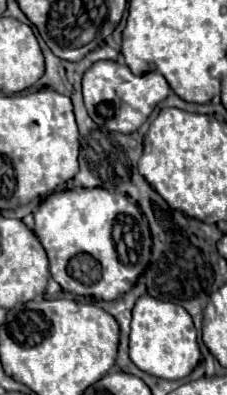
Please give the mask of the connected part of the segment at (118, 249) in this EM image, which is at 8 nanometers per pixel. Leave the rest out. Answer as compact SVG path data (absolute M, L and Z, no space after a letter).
M103 187L51 193L35 211L35 235L49 257L49 271L63 291L113 301L125 295L145 271L151 231L137 203Z

